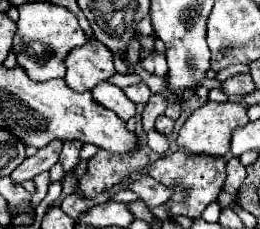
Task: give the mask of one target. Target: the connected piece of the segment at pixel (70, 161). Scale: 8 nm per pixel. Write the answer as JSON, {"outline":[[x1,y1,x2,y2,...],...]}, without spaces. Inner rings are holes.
{"outline":[[72,141,72,143,64,143,62,153,60,153,60,163,64,165,64,171,70,171,72,167,76,167,80,149,82,149,82,143,76,143,76,141]]}

